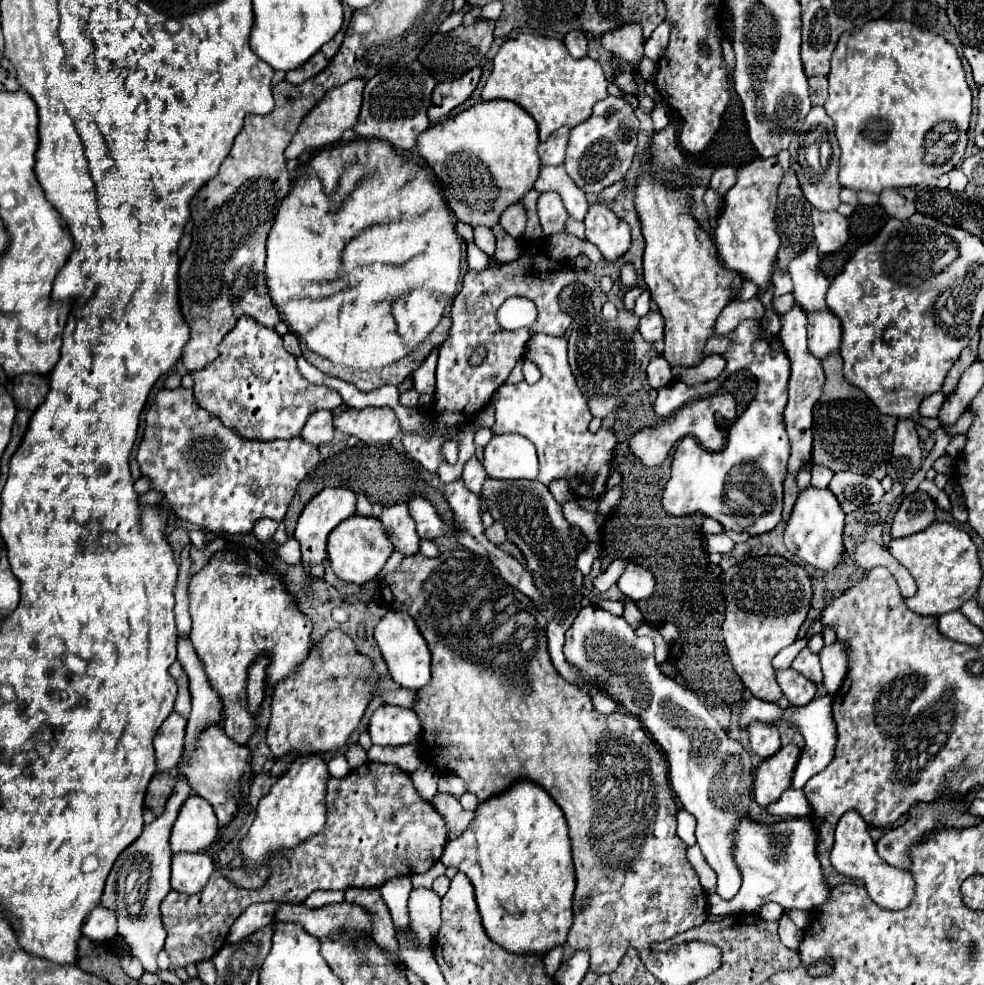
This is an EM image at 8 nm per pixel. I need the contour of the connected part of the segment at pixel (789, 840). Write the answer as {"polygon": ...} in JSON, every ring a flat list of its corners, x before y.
{"polygon":[[743,819,737,831,735,849,735,861,739,863,743,885,730,901,723,900,716,892,709,894,710,914,759,913,769,901,779,903,783,909,805,909,813,913,827,903,831,885,815,855,815,829,811,827,811,819,789,819,775,825,757,825]]}

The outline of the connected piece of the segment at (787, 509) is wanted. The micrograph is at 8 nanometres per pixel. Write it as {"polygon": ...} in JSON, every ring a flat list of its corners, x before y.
{"polygon":[[787,477,787,479,785,479,785,505,783,505,783,521,787,521,787,519,789,519,789,515,791,515,791,511,793,511,793,505,795,505,795,501,797,501,797,497,799,497,799,487,797,487,797,483,795,483,795,479]]}

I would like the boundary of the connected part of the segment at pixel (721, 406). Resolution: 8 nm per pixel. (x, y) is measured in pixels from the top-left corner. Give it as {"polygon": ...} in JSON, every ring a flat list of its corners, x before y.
{"polygon":[[713,395,711,399,697,399,695,403,682,407,674,417,662,421,655,429,643,429,641,433,637,433,631,439,629,447,647,467,663,463,665,457,669,455,669,449,677,443,677,439,683,439,685,435,695,437,709,451,719,451,727,441,727,427,735,419,737,411,735,411,735,399,731,395]]}

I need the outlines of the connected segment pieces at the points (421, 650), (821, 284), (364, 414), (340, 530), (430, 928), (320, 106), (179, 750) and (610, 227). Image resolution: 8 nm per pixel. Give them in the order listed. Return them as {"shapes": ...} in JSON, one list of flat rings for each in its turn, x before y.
{"shapes":[[[389,609,375,625,375,641,379,645,379,651,389,667,389,673,395,683,399,683,405,689,413,689,413,691,419,691,423,685,429,683,431,651,407,611]],[[809,247,791,261,789,275,795,285,793,295,799,307,805,313,825,311,825,293,829,289,829,281,819,271,819,253,815,247]],[[367,407,363,411,349,409,335,417,335,429,339,429,345,435,355,435,365,443,389,443,401,431,399,419,391,407]],[[353,515,351,519,345,519,335,531,329,535,329,563,331,569,339,579,351,585,365,585,377,577,381,567,387,563,387,559,393,553,393,543,383,527,383,523,377,517,361,517]],[[413,889,409,897,409,927,415,933,415,941,419,941,417,947,433,947,433,941,441,929,441,921,441,897,433,889]],[[351,79,349,83,345,83,343,87,331,89,303,119,303,123,299,125,291,145,285,151,287,159,297,159,299,155,303,155,305,151,315,151,315,149,323,149,329,145,335,145,341,141,343,133,347,129,353,129,359,117,359,109,361,109,361,93,363,93,365,81,361,79]],[[171,713,155,735,155,757,157,771,171,771,179,765,183,755,183,737,185,737,185,719,181,715]],[[591,203,585,215,585,235,599,251,605,261,619,259,631,245,631,229,619,219,605,203]]]}

